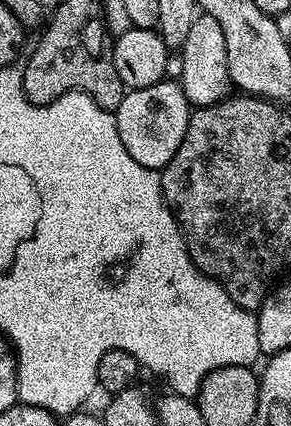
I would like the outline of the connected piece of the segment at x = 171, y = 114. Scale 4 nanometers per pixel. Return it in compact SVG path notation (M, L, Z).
M162 81L149 88L126 90L123 101L115 112L115 122L119 129L119 141L132 153L135 161L148 162L154 168L165 166L167 160L177 152L183 137L187 133L187 125L191 114L191 106L184 97L180 82Z

